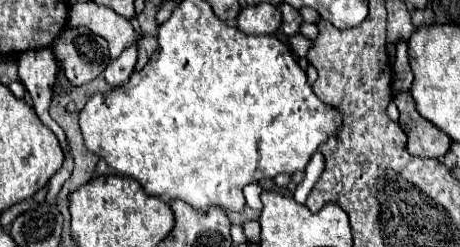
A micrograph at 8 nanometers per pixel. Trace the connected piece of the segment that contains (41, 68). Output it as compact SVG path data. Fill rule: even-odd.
M47 49L25 51L19 55L19 79L33 99L33 109L37 117L57 135L61 149L67 153L69 147L67 147L65 133L47 113L51 97L53 97L55 75L57 75L57 61L53 53L49 53Z

